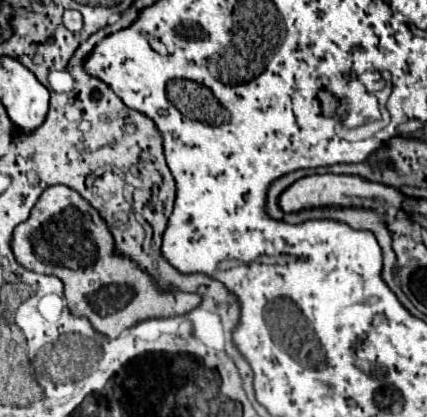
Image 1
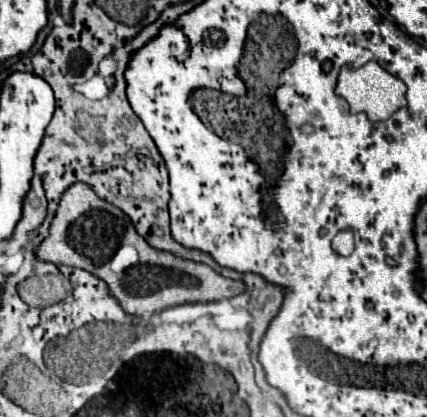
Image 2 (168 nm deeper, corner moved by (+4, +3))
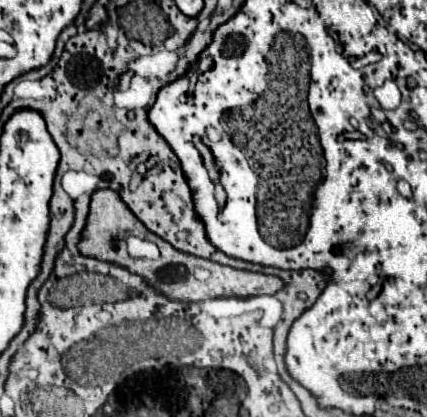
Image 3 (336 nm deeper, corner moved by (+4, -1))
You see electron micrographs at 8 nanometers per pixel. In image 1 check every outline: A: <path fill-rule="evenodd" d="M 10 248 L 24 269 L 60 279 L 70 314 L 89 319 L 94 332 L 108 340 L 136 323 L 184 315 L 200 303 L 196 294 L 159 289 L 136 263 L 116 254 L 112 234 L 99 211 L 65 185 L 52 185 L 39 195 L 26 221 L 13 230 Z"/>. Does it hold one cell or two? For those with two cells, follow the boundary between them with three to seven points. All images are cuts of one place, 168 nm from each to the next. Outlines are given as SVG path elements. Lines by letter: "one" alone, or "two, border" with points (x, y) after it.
A: one

